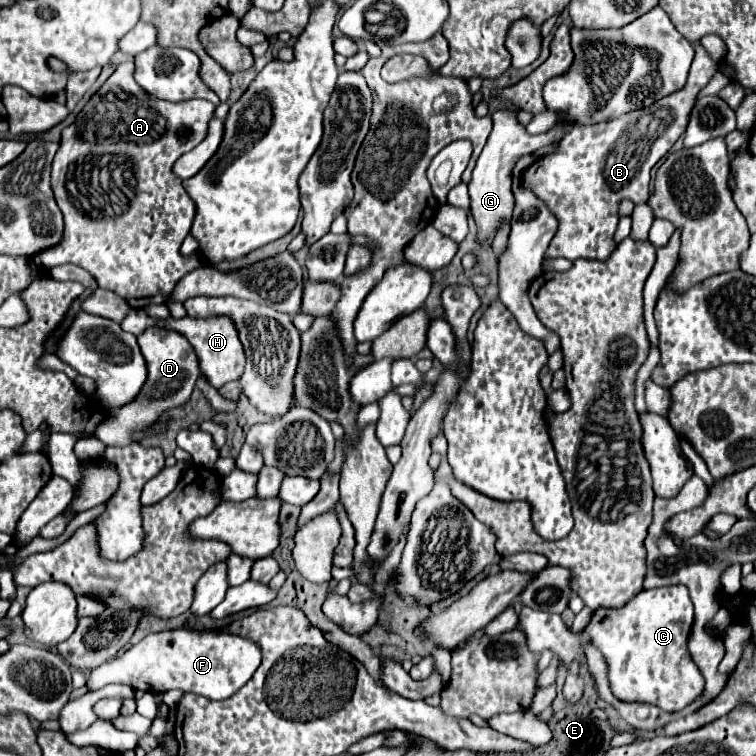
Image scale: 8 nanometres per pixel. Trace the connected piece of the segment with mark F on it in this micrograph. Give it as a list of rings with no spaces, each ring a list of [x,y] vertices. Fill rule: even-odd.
[[[170,629],[170,631],[160,631],[144,637],[138,645],[130,647],[128,651],[120,653],[116,659],[96,667],[90,677],[88,677],[88,687],[90,689],[100,689],[108,683],[124,683],[130,685],[132,689],[138,691],[148,691],[148,693],[166,693],[170,689],[182,689],[188,693],[198,693],[208,699],[226,699],[232,697],[260,667],[262,663],[262,649],[254,645],[254,641],[248,641],[240,635],[230,635],[230,633],[218,633],[214,629]]]

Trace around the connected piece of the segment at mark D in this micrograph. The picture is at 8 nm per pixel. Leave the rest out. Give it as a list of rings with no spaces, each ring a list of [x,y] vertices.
[[[150,327],[142,335],[138,335],[138,345],[148,363],[148,381],[132,403],[108,411],[106,421],[96,429],[96,437],[104,445],[126,445],[130,443],[132,431],[156,421],[156,417],[160,417],[170,407],[184,405],[190,399],[196,379],[200,377],[198,357],[184,335],[160,327]]]

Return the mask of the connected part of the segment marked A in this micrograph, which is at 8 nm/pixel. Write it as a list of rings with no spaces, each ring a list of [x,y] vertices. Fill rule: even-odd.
[[[132,61],[120,63],[116,67],[116,71],[108,77],[108,81],[92,95],[92,99],[86,105],[104,107],[102,123],[106,125],[106,135],[100,139],[102,143],[98,143],[98,141],[96,141],[96,145],[88,143],[88,139],[90,139],[88,133],[92,135],[92,125],[98,123],[94,113],[84,115],[84,140],[80,137],[78,123],[72,123],[70,127],[66,127],[62,131],[60,148],[51,167],[51,188],[56,195],[58,207],[62,209],[64,231],[58,245],[38,253],[34,263],[44,269],[52,269],[52,267],[64,263],[80,265],[94,275],[100,289],[108,289],[108,291],[124,297],[132,309],[144,309],[150,303],[158,303],[158,305],[168,305],[168,311],[174,319],[186,317],[184,303],[174,301],[170,297],[172,297],[176,283],[186,273],[194,271],[196,267],[202,267],[204,263],[202,263],[202,259],[198,259],[198,255],[184,257],[180,253],[180,245],[182,245],[184,237],[190,233],[190,227],[192,227],[192,221],[196,215],[196,205],[190,199],[190,195],[186,193],[186,189],[182,187],[182,179],[178,179],[174,175],[172,165],[180,155],[194,149],[206,137],[208,123],[214,117],[216,105],[210,101],[204,101],[204,99],[170,103],[170,101],[160,101],[160,99],[152,97],[150,93],[140,89],[140,85],[136,85]]]

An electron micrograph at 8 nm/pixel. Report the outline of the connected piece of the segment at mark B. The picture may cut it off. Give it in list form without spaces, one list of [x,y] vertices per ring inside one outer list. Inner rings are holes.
[[[694,41],[694,61],[686,85],[656,101],[646,109],[626,113],[608,123],[572,127],[558,143],[558,149],[536,159],[522,175],[522,181],[552,209],[558,217],[558,233],[550,241],[546,257],[608,259],[616,249],[614,233],[618,227],[618,205],[630,199],[634,205],[648,203],[650,171],[672,149],[676,139],[688,127],[688,115],[698,93],[716,73],[716,63],[708,51]]]

